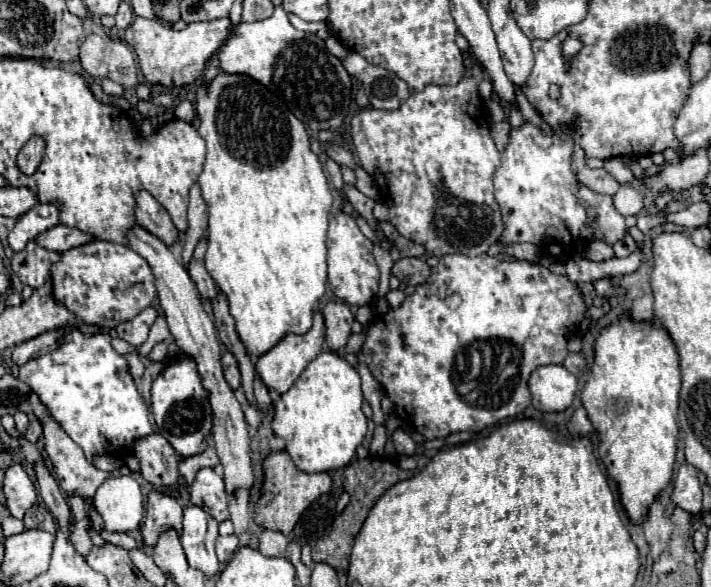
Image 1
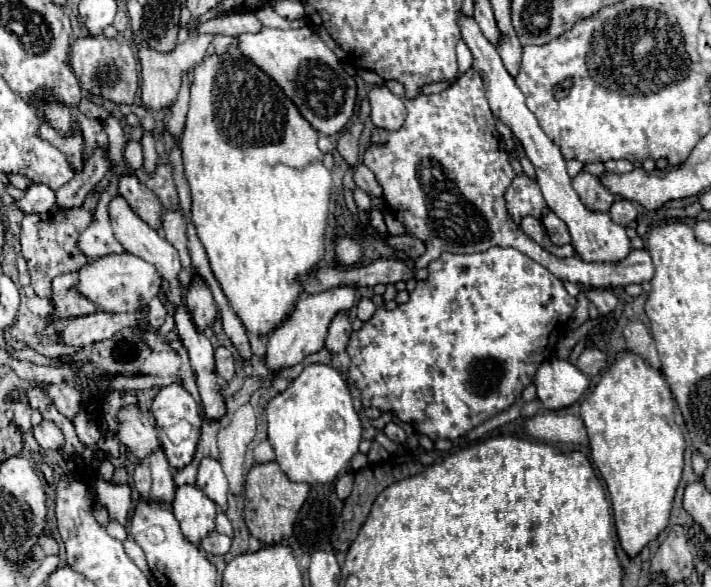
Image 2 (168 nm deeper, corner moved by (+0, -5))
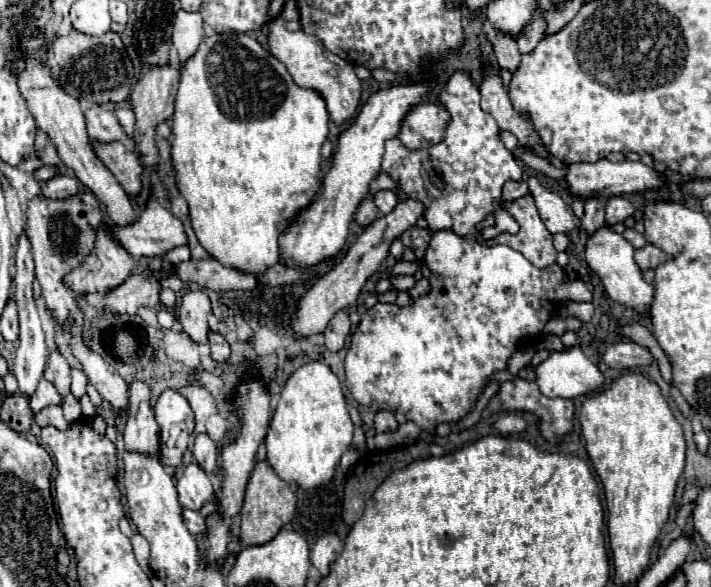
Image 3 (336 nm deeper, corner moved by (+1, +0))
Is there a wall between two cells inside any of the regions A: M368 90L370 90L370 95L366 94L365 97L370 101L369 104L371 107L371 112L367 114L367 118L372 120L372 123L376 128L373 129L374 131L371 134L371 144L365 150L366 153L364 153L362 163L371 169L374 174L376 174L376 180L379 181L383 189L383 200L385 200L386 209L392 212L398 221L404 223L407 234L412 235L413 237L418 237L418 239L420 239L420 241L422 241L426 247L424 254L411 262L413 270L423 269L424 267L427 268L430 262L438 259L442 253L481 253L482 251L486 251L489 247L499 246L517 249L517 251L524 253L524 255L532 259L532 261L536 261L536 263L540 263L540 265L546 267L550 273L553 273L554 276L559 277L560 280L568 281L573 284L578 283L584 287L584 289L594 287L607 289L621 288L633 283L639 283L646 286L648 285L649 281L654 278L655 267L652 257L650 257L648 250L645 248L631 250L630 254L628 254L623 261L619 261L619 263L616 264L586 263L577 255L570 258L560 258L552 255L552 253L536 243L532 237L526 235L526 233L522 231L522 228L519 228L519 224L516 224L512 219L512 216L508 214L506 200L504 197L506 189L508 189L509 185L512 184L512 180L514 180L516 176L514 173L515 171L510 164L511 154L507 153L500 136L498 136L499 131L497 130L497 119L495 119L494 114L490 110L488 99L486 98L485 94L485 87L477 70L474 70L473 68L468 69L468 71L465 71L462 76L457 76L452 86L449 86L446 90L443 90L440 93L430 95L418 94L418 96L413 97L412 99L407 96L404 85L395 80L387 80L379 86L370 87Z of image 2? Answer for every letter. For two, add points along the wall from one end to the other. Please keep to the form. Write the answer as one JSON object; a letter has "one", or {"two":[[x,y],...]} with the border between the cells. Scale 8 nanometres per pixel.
{"A":{"two":[[383,83],[402,101],[406,115],[401,125],[396,129],[376,128]]}}

